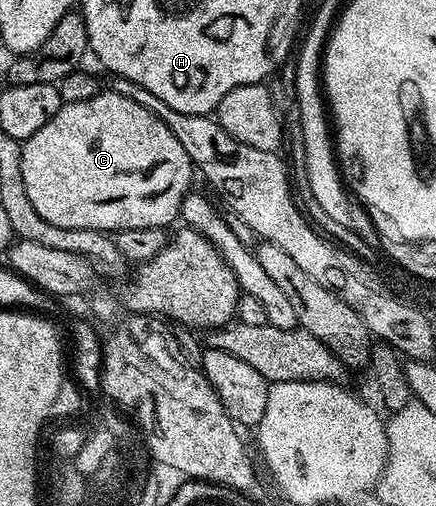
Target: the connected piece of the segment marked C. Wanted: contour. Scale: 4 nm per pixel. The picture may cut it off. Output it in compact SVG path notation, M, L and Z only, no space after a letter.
M113 89L100 90L99 94L89 97L88 100L64 103L63 108L52 119L45 121L45 125L41 125L41 129L37 129L37 133L33 133L33 137L22 140L22 144L21 181L25 181L25 194L29 196L29 202L33 204L33 209L37 209L37 213L41 217L45 217L45 221L49 221L49 225L61 225L61 229L93 229L108 233L129 230L130 228L158 227L167 229L174 219L180 218L181 201L193 187L193 183L191 183L191 175L193 176L191 158L189 153L185 153L181 141L177 141L177 137L173 137L173 133L169 133L169 125L165 125L165 121L158 119L145 105L137 105L137 101L117 93Z

